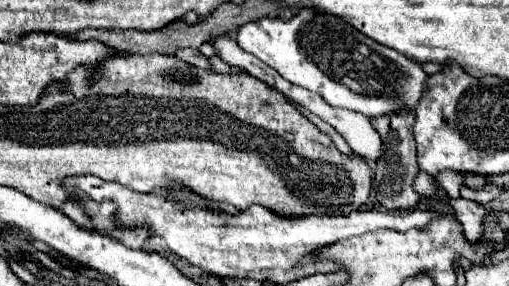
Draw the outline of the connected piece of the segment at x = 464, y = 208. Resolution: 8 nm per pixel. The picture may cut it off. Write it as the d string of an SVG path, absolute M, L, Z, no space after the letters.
M447 194L441 196L445 202L449 202L449 206L453 208L457 220L463 224L463 232L469 244L477 244L483 240L483 232L485 232L485 220L489 216L489 210L477 202L471 200L463 200L463 198L449 198Z

